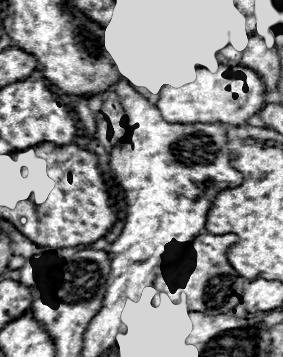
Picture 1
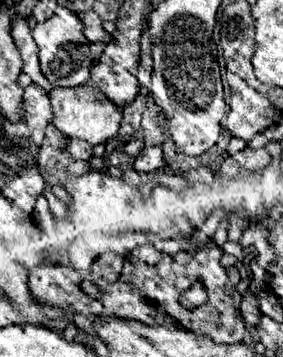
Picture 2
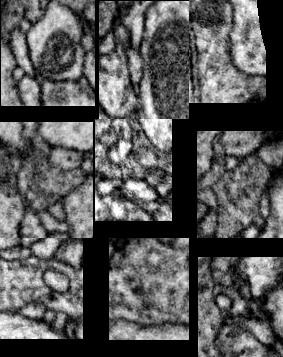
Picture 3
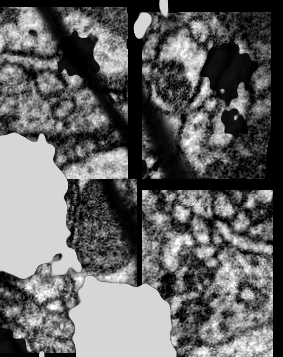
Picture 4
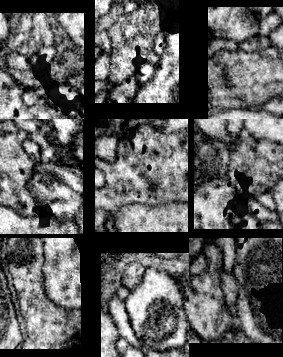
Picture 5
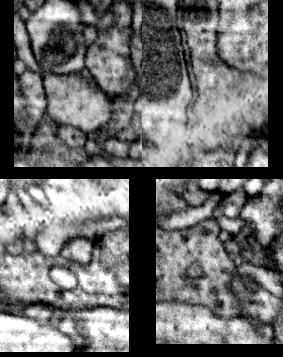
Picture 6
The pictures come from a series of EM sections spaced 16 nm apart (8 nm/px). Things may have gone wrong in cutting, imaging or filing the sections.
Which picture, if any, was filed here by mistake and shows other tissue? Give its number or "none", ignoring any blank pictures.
1

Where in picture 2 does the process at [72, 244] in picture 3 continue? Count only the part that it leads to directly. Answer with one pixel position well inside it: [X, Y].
[110, 266]

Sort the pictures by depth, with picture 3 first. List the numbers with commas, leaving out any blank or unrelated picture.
3, 5, 6, 4, 2

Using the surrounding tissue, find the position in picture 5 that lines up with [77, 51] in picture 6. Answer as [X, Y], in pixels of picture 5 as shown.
[178, 326]

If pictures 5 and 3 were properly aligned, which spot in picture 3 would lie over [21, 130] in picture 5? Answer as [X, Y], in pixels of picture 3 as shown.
[217, 285]

